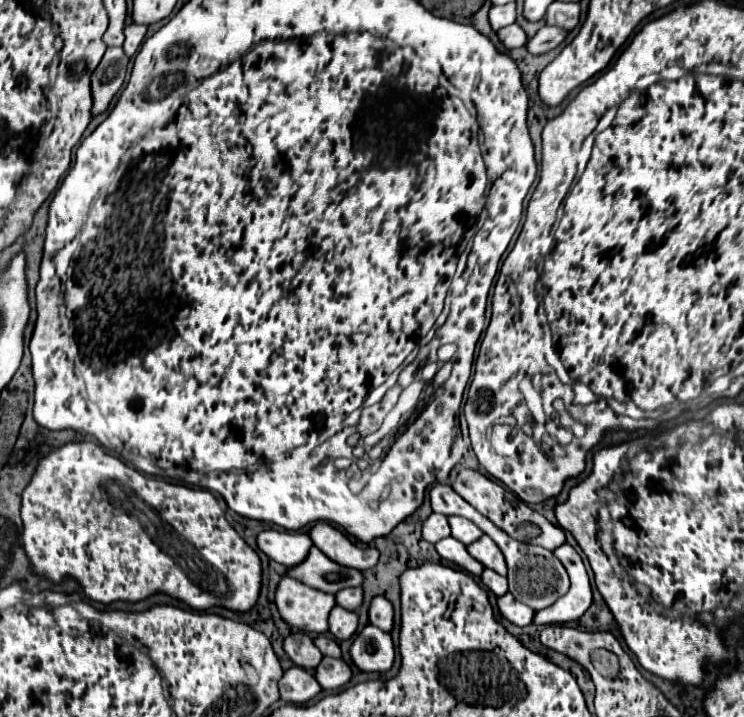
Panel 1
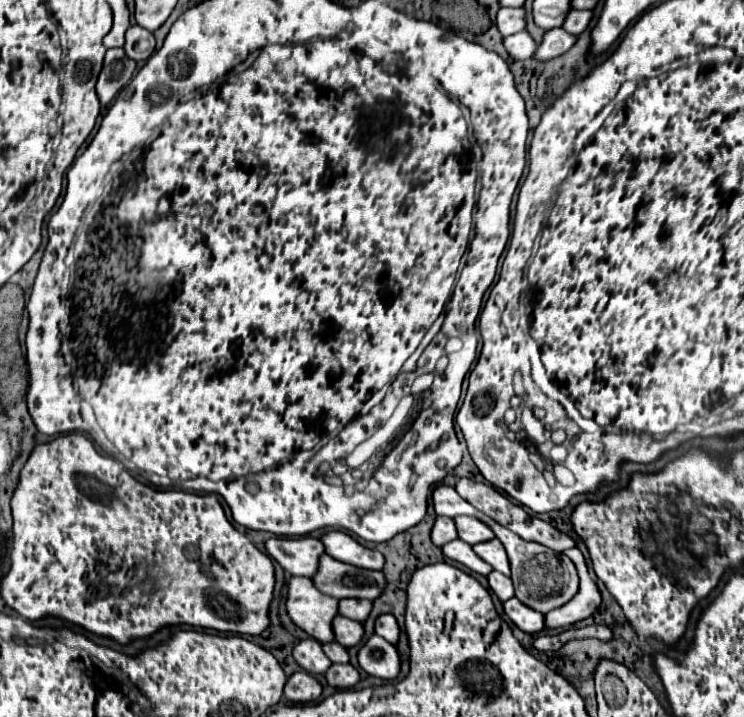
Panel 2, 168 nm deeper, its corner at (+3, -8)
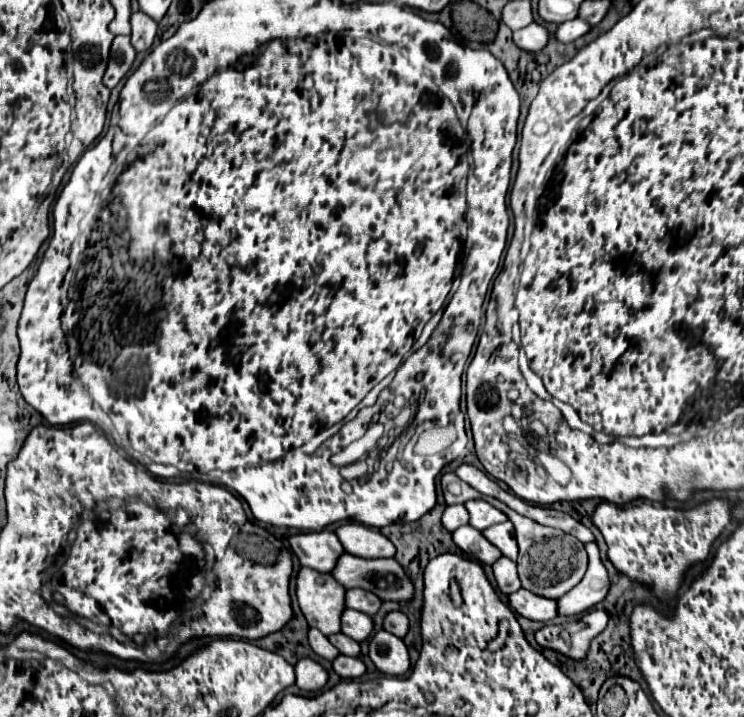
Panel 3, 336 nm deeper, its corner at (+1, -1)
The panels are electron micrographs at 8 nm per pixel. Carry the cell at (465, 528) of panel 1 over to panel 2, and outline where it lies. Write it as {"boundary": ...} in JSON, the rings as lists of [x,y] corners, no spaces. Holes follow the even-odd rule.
{"boundary":[[[457,516],[455,518],[455,526],[457,526],[457,536],[467,542],[467,544],[477,544],[477,542],[487,542],[493,540],[493,532],[479,522],[477,518],[469,518],[469,516]]]}

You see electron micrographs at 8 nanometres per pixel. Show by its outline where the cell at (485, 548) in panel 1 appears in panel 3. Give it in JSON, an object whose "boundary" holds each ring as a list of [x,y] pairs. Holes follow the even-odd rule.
{"boundary":[[[505,521],[499,523],[495,527],[487,527],[483,531],[483,535],[511,561],[517,561],[517,543],[515,543],[515,531],[513,531],[513,523]]]}

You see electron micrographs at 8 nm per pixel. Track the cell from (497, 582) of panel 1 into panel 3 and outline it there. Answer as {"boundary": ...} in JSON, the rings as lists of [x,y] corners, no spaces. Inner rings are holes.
{"boundary":[[[501,557],[499,561],[493,563],[493,573],[495,573],[495,579],[497,579],[497,585],[501,589],[501,593],[509,595],[509,593],[515,593],[521,589],[521,581],[517,577],[517,567],[511,559],[507,557]]]}

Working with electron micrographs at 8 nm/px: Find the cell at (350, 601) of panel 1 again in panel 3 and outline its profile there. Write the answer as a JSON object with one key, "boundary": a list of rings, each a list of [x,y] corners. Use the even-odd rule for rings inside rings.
{"boundary":[[[349,589],[347,591],[347,607],[361,611],[361,613],[367,613],[371,617],[379,611],[381,603],[383,601],[371,591],[363,591],[363,589]]]}

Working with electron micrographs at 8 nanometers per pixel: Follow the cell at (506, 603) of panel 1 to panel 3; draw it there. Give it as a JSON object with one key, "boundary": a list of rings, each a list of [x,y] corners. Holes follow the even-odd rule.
{"boundary":[[[519,589],[519,591],[511,593],[509,603],[519,615],[523,615],[531,621],[547,623],[557,617],[557,601],[555,599],[545,599],[527,589]]]}

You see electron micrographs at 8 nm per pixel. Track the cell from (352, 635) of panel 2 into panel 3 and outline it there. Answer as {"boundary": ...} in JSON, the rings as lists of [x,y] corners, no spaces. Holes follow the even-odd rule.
{"boundary":[[[345,609],[343,619],[341,619],[341,631],[355,639],[355,641],[365,641],[369,637],[369,633],[373,631],[373,619],[365,613],[359,613],[355,609]]]}

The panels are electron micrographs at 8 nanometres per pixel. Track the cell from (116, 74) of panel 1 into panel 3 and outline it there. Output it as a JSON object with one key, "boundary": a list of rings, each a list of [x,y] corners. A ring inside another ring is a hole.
{"boundary":[[[125,35],[115,37],[113,45],[111,45],[111,59],[109,59],[103,83],[109,89],[113,89],[127,75],[133,61],[135,61],[135,49],[131,45],[131,37],[129,35],[127,37]]]}

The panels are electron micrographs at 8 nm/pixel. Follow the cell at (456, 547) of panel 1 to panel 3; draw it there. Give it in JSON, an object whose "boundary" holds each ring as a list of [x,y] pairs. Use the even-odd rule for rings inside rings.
{"boundary":[[[471,525],[459,527],[457,531],[453,531],[453,541],[457,547],[461,547],[467,555],[473,555],[475,559],[479,559],[485,565],[493,565],[501,553],[495,545],[491,545],[481,531],[475,531]]]}

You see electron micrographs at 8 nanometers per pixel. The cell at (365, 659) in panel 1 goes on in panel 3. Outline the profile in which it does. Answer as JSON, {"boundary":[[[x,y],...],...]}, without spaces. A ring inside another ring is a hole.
{"boundary":[[[387,631],[375,633],[369,643],[369,657],[385,675],[405,675],[411,665],[405,643]]]}

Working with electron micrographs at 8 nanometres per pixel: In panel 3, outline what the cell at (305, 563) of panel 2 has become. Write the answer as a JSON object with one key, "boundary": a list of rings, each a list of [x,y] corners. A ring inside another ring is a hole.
{"boundary":[[[333,531],[293,535],[289,539],[289,545],[303,567],[311,567],[321,573],[331,573],[339,561],[339,555],[343,555],[343,545]]]}

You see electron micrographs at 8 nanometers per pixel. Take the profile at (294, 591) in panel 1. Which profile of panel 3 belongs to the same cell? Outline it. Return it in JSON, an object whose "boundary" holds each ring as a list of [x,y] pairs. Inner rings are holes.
{"boundary":[[[303,567],[297,575],[297,601],[309,627],[319,629],[323,635],[341,631],[345,587],[329,573]]]}

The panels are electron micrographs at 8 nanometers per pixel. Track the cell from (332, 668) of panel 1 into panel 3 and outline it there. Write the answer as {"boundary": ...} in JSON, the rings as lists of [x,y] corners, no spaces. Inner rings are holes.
{"boundary":[[[339,655],[333,661],[333,669],[337,675],[343,679],[357,679],[365,673],[365,663],[359,657],[349,657],[349,655]]]}

